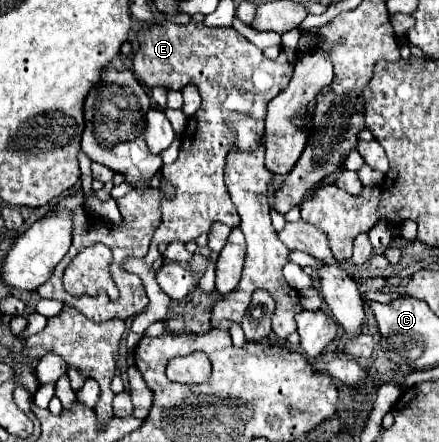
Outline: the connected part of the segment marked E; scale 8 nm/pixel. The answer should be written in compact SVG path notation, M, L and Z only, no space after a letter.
M155 23L155 25L143 25L141 31L137 33L141 49L133 55L133 73L135 77L145 83L149 89L157 85L165 87L183 87L183 85L197 85L199 93L203 97L203 105L199 107L199 113L193 115L191 121L187 121L187 131L181 133L181 149L179 157L171 165L163 165L161 173L165 175L163 179L173 185L175 197L167 199L161 195L161 225L157 227L149 253L143 259L161 259L159 255L159 245L163 241L189 241L199 237L201 233L207 233L209 227L217 221L229 225L229 227L239 227L241 219L239 213L229 197L229 191L223 181L223 169L225 169L225 157L229 151L255 151L263 139L263 125L265 125L265 107L267 103L279 95L291 81L293 75L293 65L295 65L295 51L291 51L291 57L287 51L281 51L281 55L271 61L267 59L253 43L249 43L243 35L239 35L231 27L205 27L201 23L187 23L187 25L177 25L177 23Z

